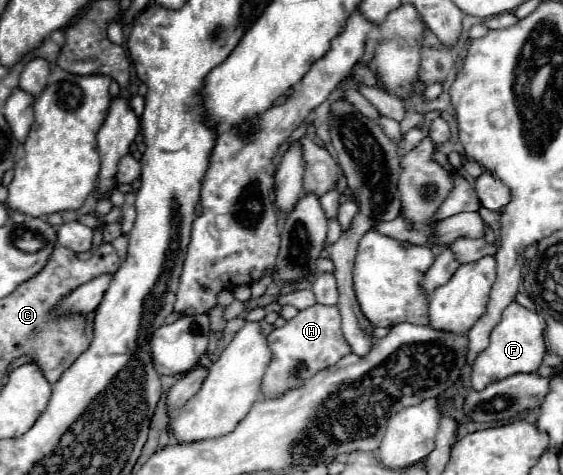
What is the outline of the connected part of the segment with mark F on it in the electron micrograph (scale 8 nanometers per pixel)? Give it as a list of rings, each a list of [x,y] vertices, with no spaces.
[[[512,302],[504,312],[502,312],[502,320],[500,324],[492,330],[490,334],[490,344],[484,352],[480,352],[472,364],[472,374],[470,374],[470,384],[474,386],[474,390],[486,388],[488,384],[500,380],[500,378],[508,378],[514,372],[536,372],[538,366],[542,364],[546,346],[542,340],[542,332],[544,332],[544,318],[516,302]]]

